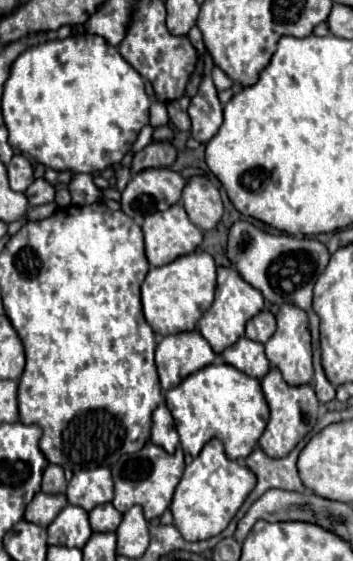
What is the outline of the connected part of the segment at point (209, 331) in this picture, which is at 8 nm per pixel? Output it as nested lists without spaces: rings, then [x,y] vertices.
[[[218,266],[218,286],[216,286],[216,298],[212,306],[202,314],[198,320],[198,332],[208,340],[212,350],[220,354],[224,348],[232,346],[240,336],[244,336],[246,320],[256,316],[264,308],[264,296],[260,290],[252,288],[234,268]]]

